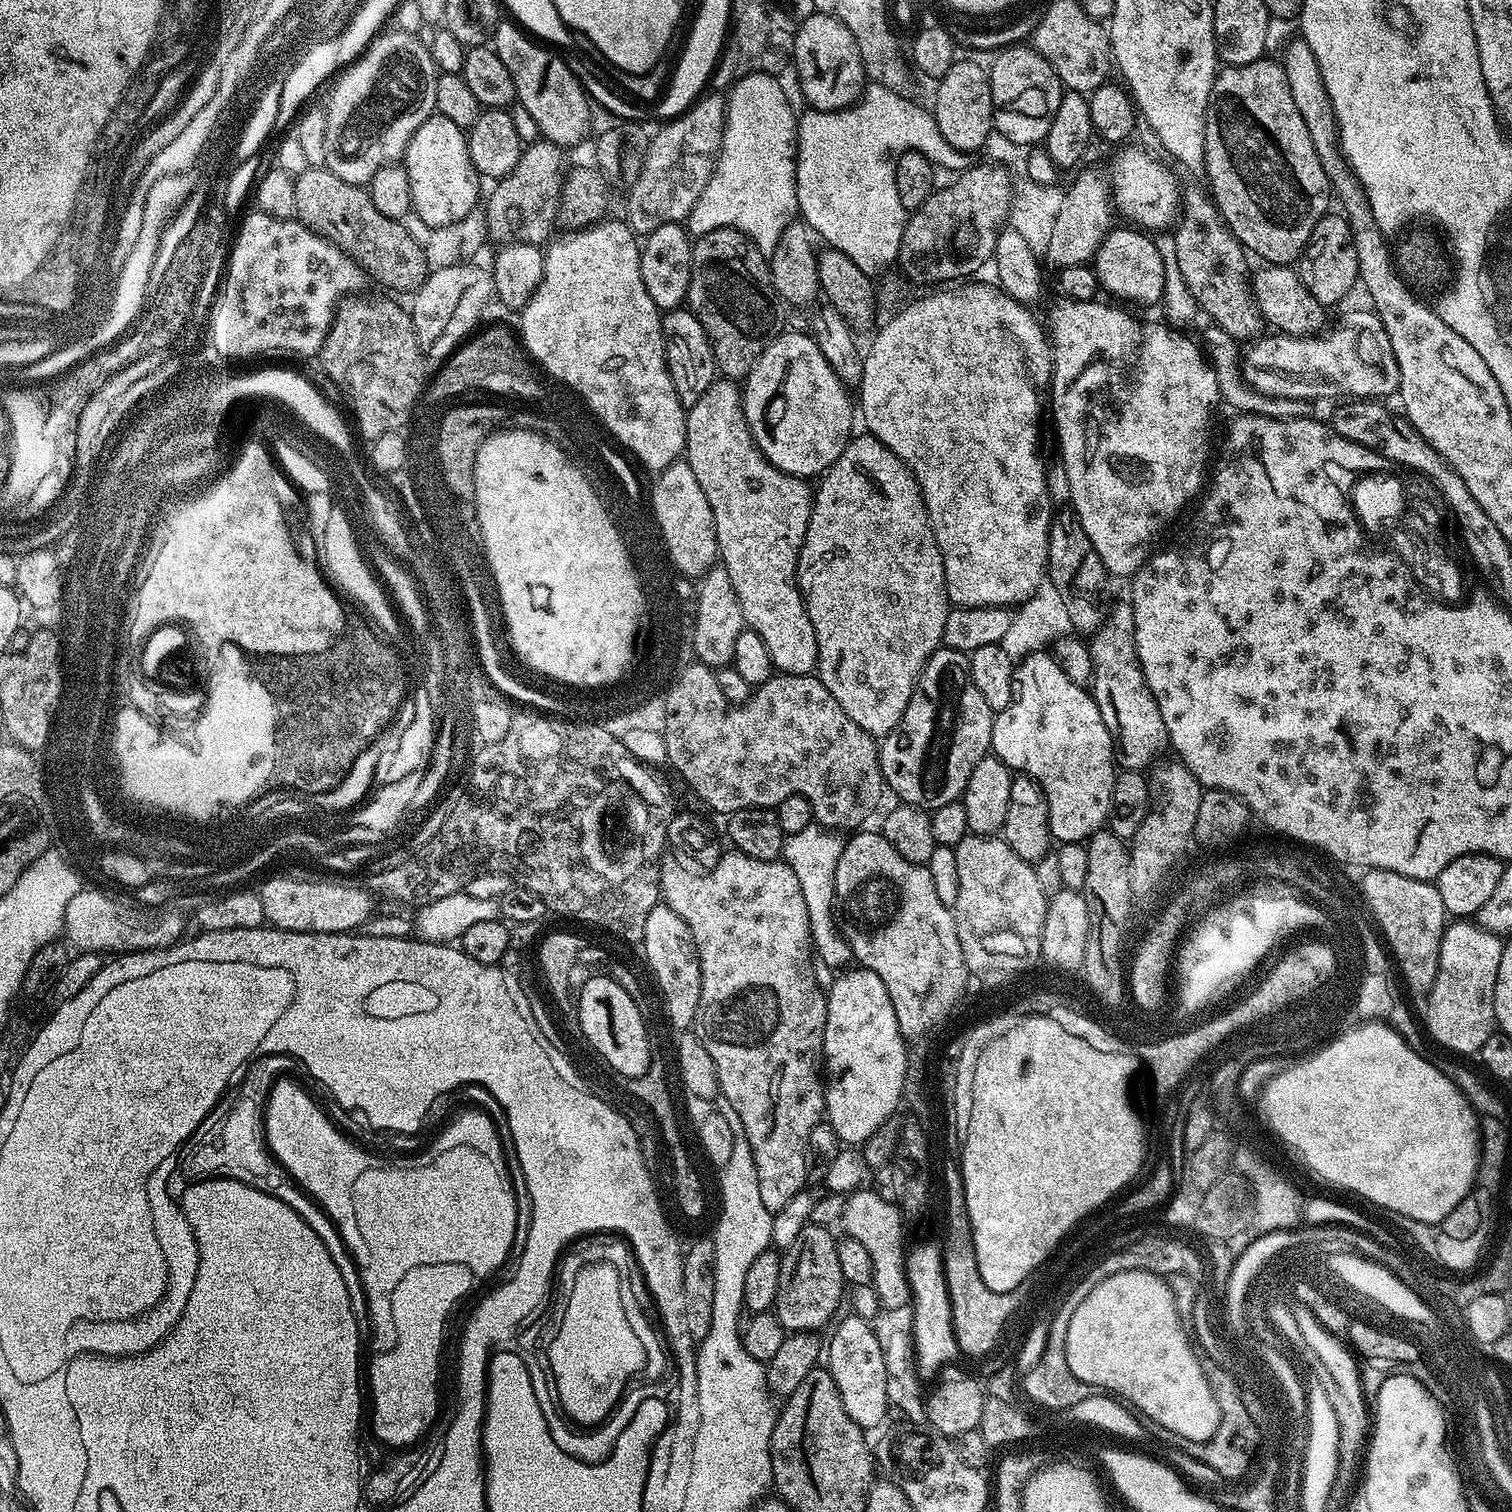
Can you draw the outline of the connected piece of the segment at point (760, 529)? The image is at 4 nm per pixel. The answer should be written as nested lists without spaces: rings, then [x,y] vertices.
[[[717,379],[710,390],[706,390],[706,394],[702,394],[702,398],[698,398],[698,402],[687,409],[686,430],[686,459],[690,470],[694,470],[694,478],[698,478],[698,486],[702,486],[702,494],[706,494],[706,502],[710,502],[716,541],[720,547],[718,556],[722,566],[730,574],[730,580],[734,582],[745,625],[758,633],[762,642],[766,642],[766,650],[770,650],[772,666],[777,673],[789,672],[807,676],[816,666],[818,642],[804,599],[800,596],[796,567],[810,522],[813,493],[804,485],[807,483],[801,477],[786,474],[765,460],[752,431],[748,429],[741,389],[731,380]]]

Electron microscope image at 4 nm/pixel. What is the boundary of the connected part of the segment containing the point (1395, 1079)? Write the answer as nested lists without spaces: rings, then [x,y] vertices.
[[[1369,1022],[1352,1026],[1343,1034],[1329,1039],[1319,1050],[1297,1059],[1298,1062],[1293,1068],[1285,1067],[1276,1072],[1259,1093],[1260,1112],[1264,1115],[1265,1122],[1272,1127],[1273,1134],[1286,1147],[1293,1148],[1300,1155],[1301,1162],[1309,1168],[1307,1171],[1311,1175],[1321,1176],[1326,1180],[1336,1180],[1340,1184],[1348,1184],[1348,1188],[1357,1188],[1361,1192],[1362,1201],[1367,1196],[1372,1196],[1372,1201],[1380,1200],[1380,1204],[1386,1205],[1388,1211],[1397,1211],[1398,1214],[1417,1219],[1418,1222],[1436,1226],[1446,1218],[1446,1214],[1450,1214],[1450,1210],[1454,1210],[1454,1206],[1458,1206],[1458,1202],[1468,1197],[1469,1192],[1477,1183],[1481,1145],[1478,1113],[1464,1097],[1460,1087],[1444,1073],[1443,1067],[1435,1068],[1427,1060],[1427,1055],[1412,1050],[1395,1029],[1387,1023],[1380,1023]]]

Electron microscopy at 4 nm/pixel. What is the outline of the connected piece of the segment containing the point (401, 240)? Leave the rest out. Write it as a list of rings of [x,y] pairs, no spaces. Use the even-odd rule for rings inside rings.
[[[308,166],[301,176],[295,177],[295,219],[320,236],[327,236],[333,244],[343,248],[349,256],[356,257],[369,273],[372,272],[388,288],[396,292],[408,292],[420,287],[428,275],[427,258],[418,242],[400,225],[399,220],[378,214],[374,202],[359,184],[342,182],[326,166]]]

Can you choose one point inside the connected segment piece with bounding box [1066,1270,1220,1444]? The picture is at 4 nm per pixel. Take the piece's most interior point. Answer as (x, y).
(1123, 1337)

